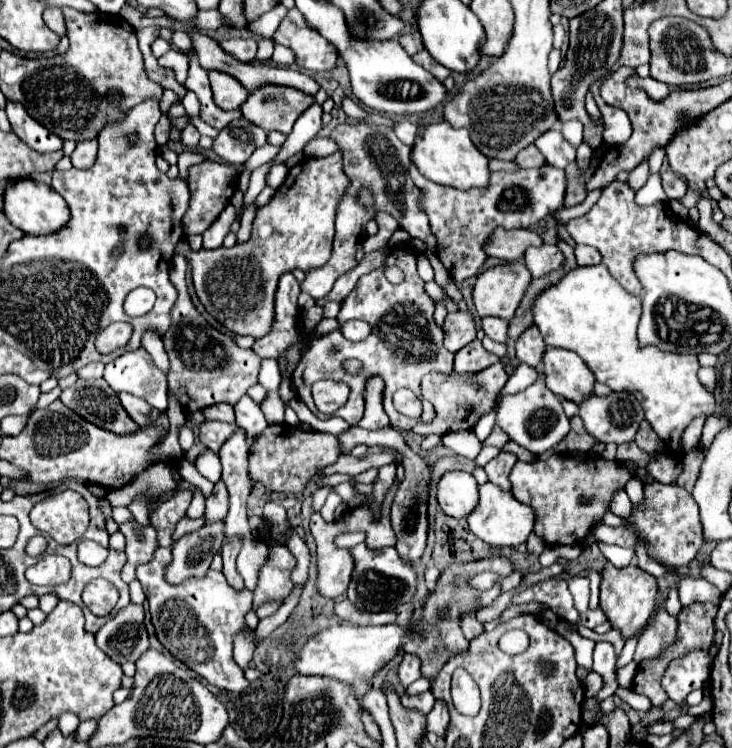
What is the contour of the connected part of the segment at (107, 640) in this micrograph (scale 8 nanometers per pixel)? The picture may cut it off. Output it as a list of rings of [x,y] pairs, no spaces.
[[[129,603],[95,635],[97,647],[115,663],[137,661],[149,649],[149,637],[143,623],[143,607]]]

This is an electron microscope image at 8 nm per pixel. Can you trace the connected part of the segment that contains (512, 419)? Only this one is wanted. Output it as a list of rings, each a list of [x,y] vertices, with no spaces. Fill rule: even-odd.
[[[541,373],[539,379],[521,393],[505,395],[497,399],[497,425],[521,447],[531,451],[533,455],[541,455],[553,445],[557,445],[569,433],[569,419],[563,413],[561,399],[551,393],[545,385],[545,375]]]

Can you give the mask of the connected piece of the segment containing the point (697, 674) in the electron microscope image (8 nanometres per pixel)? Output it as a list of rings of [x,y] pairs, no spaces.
[[[699,651],[671,661],[663,675],[663,689],[667,691],[669,699],[673,699],[675,703],[685,703],[685,697],[707,681],[711,663],[711,655]]]

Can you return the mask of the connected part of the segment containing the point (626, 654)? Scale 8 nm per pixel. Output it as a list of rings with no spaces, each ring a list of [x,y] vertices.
[[[627,641],[627,645],[623,647],[621,655],[617,657],[615,669],[621,669],[621,667],[625,667],[625,665],[627,665],[627,663],[633,659],[633,653],[635,653],[635,645],[637,645],[637,641]]]

